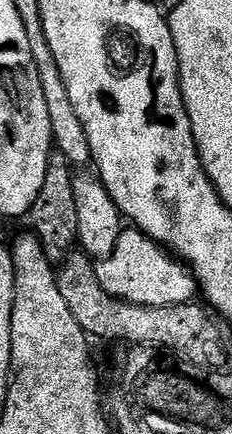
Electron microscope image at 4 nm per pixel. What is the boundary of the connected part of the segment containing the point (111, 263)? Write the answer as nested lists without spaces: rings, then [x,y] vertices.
[[[134,226],[123,229],[114,254],[95,265],[96,277],[106,294],[138,306],[178,306],[197,299],[198,285],[191,268],[169,249],[156,244]]]

